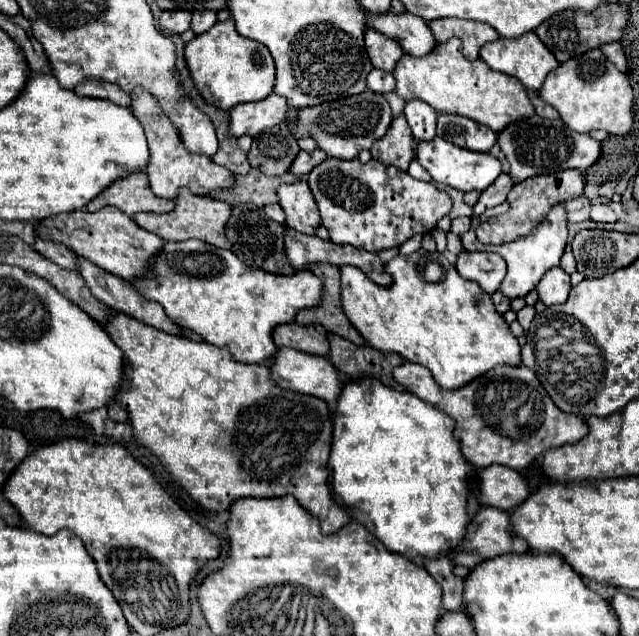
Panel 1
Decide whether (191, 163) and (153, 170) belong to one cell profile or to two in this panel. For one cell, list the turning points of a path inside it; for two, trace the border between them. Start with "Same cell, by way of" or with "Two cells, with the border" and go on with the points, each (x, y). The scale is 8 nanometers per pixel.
Same cell, by way of (171, 170)

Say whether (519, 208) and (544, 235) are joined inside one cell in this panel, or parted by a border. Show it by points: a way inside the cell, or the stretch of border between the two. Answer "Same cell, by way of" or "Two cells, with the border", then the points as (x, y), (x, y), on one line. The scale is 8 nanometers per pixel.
Two cells, with the border (499, 245), (518, 240), (520, 237), (533, 232), (554, 205), (562, 205)

